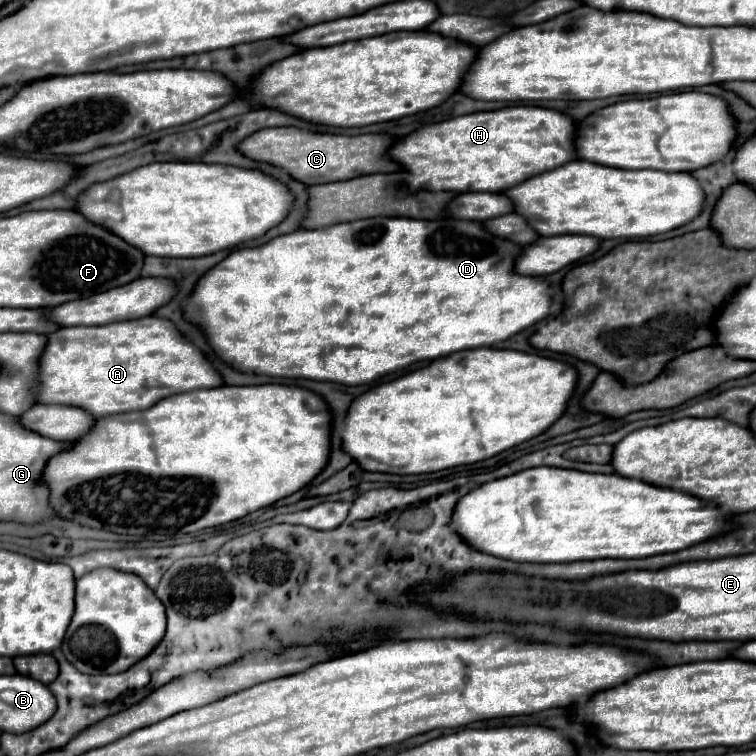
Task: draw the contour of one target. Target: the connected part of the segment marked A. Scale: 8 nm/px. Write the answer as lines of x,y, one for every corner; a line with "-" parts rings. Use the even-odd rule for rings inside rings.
144,316
144,318
138,318
138,320
112,322
112,324
106,324
106,326
70,326
70,328
58,330
58,334
48,334
48,338
50,338
50,342
46,344
46,354
42,356
42,404
82,406
84,410
88,410
96,418
102,418
102,416
108,416
108,414
120,414
120,412
132,412
132,410
146,410
146,408
152,408
162,398
168,398
168,396
174,396
174,394
182,394
182,392
190,392
190,390
198,390
198,388
216,388
216,386
222,386
224,384
220,372
198,350
198,346
194,346
190,340
186,340
182,336
182,332
174,326
174,322
170,322
166,318

